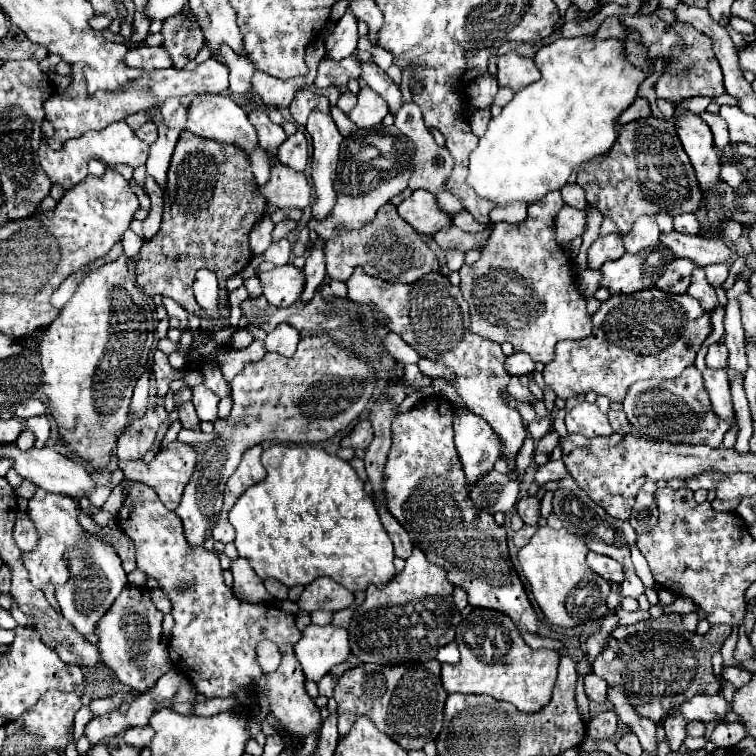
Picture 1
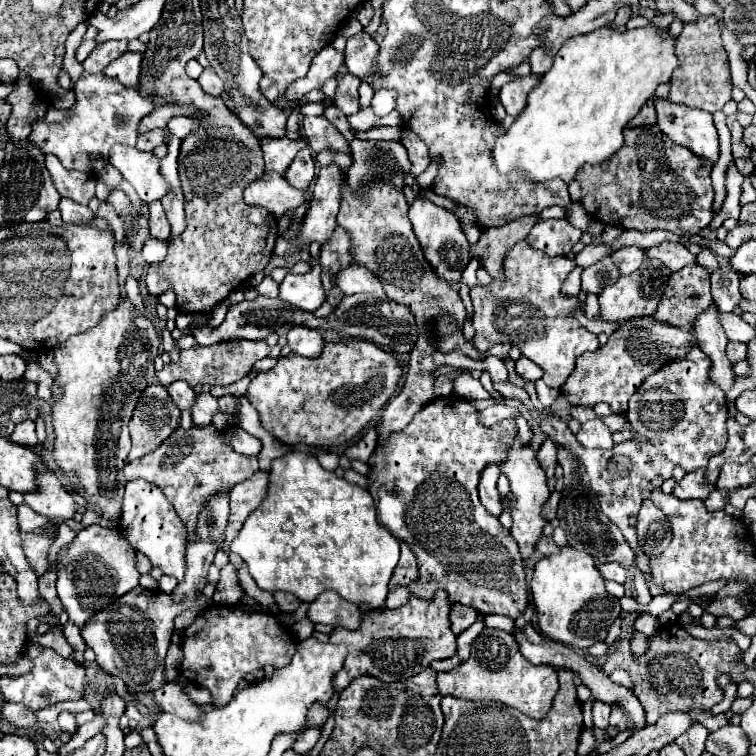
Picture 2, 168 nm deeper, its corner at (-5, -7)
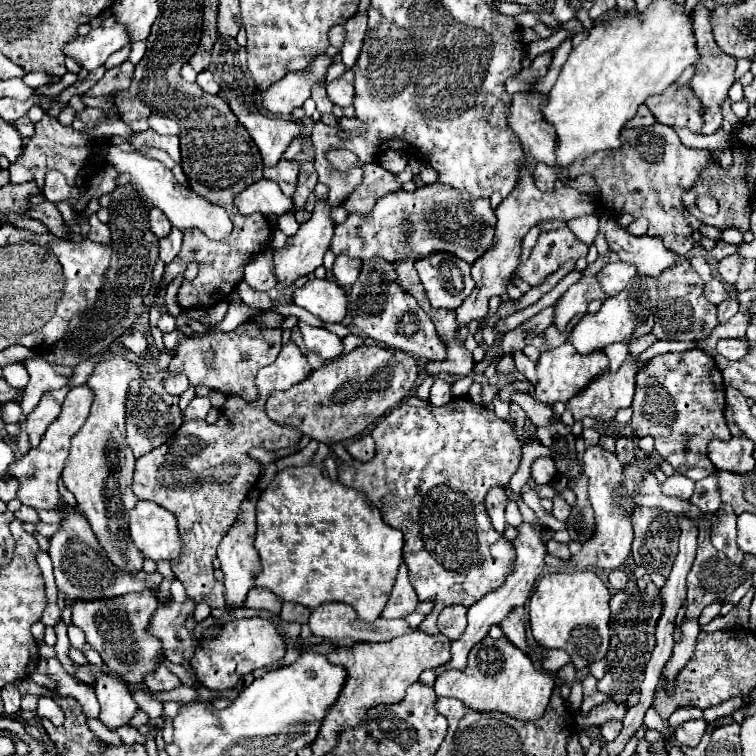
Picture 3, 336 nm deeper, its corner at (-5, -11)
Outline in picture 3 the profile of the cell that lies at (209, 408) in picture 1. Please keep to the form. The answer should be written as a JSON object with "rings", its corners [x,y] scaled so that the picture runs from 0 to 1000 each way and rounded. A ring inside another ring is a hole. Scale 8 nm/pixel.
{"rings":[[[259,524],[251,537],[243,545],[243,556],[254,556],[254,553],[272,553],[278,542],[278,526],[275,524]]]}

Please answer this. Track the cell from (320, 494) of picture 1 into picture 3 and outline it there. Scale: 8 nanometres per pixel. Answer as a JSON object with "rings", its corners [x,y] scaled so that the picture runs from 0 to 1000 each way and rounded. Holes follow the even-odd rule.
{"rings":[[[418,614],[370,622],[344,653],[339,667],[339,714],[344,757],[336,762],[341,778],[354,778],[378,796],[418,804],[429,796],[458,796],[484,823],[495,823],[516,788],[532,743],[532,704],[508,693],[503,677],[474,648],[437,635]]]}

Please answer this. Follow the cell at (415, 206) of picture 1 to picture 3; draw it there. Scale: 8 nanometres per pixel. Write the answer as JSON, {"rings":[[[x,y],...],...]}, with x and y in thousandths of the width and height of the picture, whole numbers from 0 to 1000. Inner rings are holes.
{"rings":[[[574,333],[548,347],[574,407],[603,407],[624,386],[622,349],[595,333]]]}

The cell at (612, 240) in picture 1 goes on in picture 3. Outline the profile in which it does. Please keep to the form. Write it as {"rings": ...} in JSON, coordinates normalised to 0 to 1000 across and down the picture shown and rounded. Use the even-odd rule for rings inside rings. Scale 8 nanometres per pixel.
{"rings":[[[770,365],[759,378],[751,381],[751,386],[735,402],[733,426],[738,437],[746,437],[757,418],[775,415],[775,405],[783,397],[802,397],[799,384],[794,381],[791,365]]]}

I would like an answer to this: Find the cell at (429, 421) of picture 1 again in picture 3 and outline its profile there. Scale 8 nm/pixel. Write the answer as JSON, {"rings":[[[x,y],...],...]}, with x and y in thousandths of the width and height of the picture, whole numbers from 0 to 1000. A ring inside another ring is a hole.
{"rings":[[[550,524],[537,526],[526,540],[521,540],[516,548],[511,548],[497,566],[492,569],[492,579],[497,585],[497,603],[489,611],[468,611],[466,616],[450,614],[447,619],[447,635],[458,643],[466,643],[476,651],[481,651],[489,664],[503,675],[508,690],[519,698],[526,698],[534,706],[534,743],[540,746],[540,762],[542,762],[542,772],[550,780],[550,788],[556,796],[574,796],[574,799],[587,799],[587,802],[598,802],[598,799],[611,799],[616,804],[622,804],[627,796],[632,796],[638,791],[638,786],[646,786],[656,778],[661,778],[661,772],[667,772],[667,762],[672,762],[672,757],[677,757],[677,735],[680,735],[680,725],[677,717],[672,717],[664,706],[659,706],[651,698],[651,690],[646,688],[646,677],[640,675],[640,656],[646,651],[648,643],[667,643],[667,638],[675,635],[675,630],[683,624],[685,611],[688,611],[688,582],[683,579],[680,566],[661,556],[651,542],[643,542],[643,537],[630,537],[624,534],[619,526],[601,526],[587,537],[571,537],[569,532],[561,532]]]}

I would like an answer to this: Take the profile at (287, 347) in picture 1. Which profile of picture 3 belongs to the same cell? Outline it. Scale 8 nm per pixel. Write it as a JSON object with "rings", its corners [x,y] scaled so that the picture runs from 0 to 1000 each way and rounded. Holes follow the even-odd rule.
{"rings":[[[399,423],[394,426],[394,434],[397,434],[399,450],[402,450],[407,466],[415,466],[429,476],[437,476],[437,474],[442,474],[442,471],[447,471],[452,466],[452,450],[444,442],[434,439],[431,434],[407,431]]]}

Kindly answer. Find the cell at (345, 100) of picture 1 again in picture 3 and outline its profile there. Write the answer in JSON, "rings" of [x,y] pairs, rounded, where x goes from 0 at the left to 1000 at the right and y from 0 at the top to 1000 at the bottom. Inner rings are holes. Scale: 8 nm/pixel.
{"rings":[[[458,93],[450,103],[431,111],[431,119],[434,119],[434,130],[444,140],[450,140],[450,143],[466,140],[466,132],[468,132],[468,95]]]}

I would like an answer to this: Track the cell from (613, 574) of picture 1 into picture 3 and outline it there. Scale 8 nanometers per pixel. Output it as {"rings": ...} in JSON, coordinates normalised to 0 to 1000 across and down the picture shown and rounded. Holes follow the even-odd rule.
{"rings":[[[810,754],[807,759],[804,759],[804,772],[807,772],[807,778],[812,778],[812,780],[823,780],[825,775],[828,775],[828,759],[823,757],[823,754]]]}

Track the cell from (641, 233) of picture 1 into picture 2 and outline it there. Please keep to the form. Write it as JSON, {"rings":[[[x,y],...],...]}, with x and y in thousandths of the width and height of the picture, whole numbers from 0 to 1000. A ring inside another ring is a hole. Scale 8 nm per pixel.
{"rings":[[[833,325],[833,328],[823,328],[817,333],[810,336],[810,344],[820,360],[820,365],[831,365],[833,360],[844,357],[849,344],[852,344],[852,331],[849,328],[841,328],[841,325]]]}

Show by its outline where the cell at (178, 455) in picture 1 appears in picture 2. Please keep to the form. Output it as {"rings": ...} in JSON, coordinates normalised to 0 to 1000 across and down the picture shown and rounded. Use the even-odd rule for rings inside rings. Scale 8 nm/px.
{"rings":[[[280,561],[275,563],[251,563],[249,569],[233,566],[204,598],[196,598],[185,608],[169,611],[164,627],[169,635],[190,632],[198,640],[209,643],[217,656],[228,664],[235,683],[246,693],[249,717],[257,717],[259,690],[265,675],[288,653],[299,653],[320,635],[331,632],[341,622],[341,608],[317,603],[307,590],[296,587],[294,571],[288,571]]]}

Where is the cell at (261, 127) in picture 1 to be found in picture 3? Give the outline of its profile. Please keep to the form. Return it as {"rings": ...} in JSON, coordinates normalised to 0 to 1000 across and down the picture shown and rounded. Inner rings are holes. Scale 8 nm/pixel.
{"rings":[[[373,209],[370,217],[365,217],[365,220],[360,220],[360,222],[349,222],[349,235],[368,241],[370,251],[373,251],[378,259],[386,259],[386,257],[389,257],[389,249],[392,249],[394,220],[397,220],[397,217],[394,217],[392,212],[378,212],[378,209]]]}

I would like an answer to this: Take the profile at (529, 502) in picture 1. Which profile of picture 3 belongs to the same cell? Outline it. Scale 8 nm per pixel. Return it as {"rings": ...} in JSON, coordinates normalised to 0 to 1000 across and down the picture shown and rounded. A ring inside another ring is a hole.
{"rings":[[[738,653],[738,656],[733,659],[733,675],[730,675],[730,683],[738,685],[738,688],[749,688],[751,680],[754,680],[754,669],[751,669],[749,661]]]}

